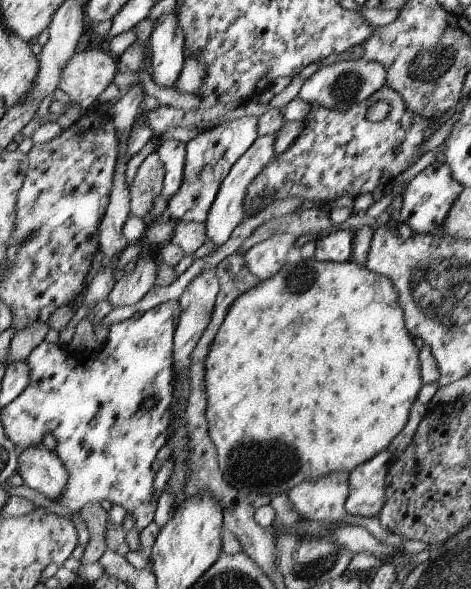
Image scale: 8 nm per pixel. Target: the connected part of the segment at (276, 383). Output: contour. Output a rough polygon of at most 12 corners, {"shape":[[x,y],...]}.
{"shape":[[287,263],[205,360],[223,479],[351,473],[421,390],[387,276]]}

